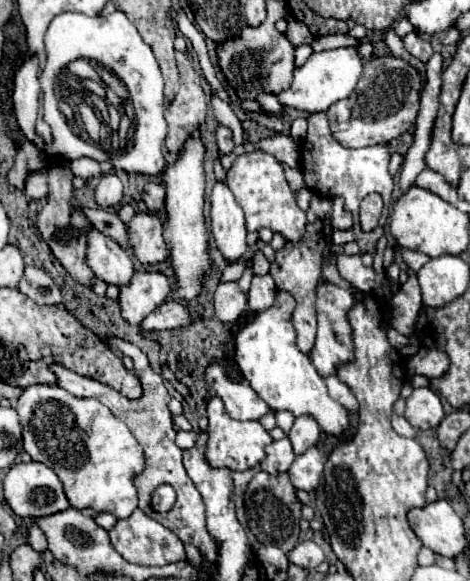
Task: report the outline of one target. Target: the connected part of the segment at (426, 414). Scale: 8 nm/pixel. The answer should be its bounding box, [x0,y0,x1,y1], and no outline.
[406,387,444,429]

